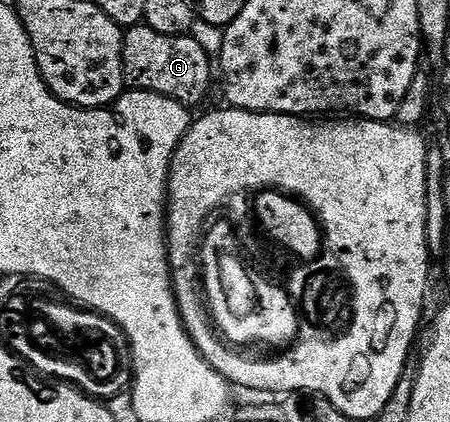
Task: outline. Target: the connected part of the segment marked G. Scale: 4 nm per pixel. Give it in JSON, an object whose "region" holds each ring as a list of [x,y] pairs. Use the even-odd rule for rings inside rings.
{"region":[[[147,24],[126,28],[121,43],[121,62],[126,86],[142,89],[175,99],[186,107],[194,107],[209,93],[209,80],[214,80],[215,69],[209,66],[211,54],[195,43],[192,35],[172,37],[159,35]]]}

